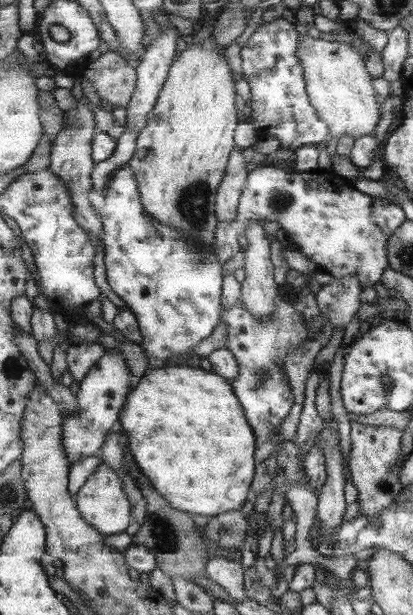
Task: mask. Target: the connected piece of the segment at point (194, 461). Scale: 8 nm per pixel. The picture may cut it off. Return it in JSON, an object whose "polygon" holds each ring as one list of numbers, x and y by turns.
{"polygon":[[194,362,147,370,130,391,119,424,131,438,130,449,137,462,141,462,141,470,153,478,154,487,169,500,173,508,184,513,213,517,247,506,255,480,255,452,260,439,250,425,234,386,227,378,211,370,202,370]]}

